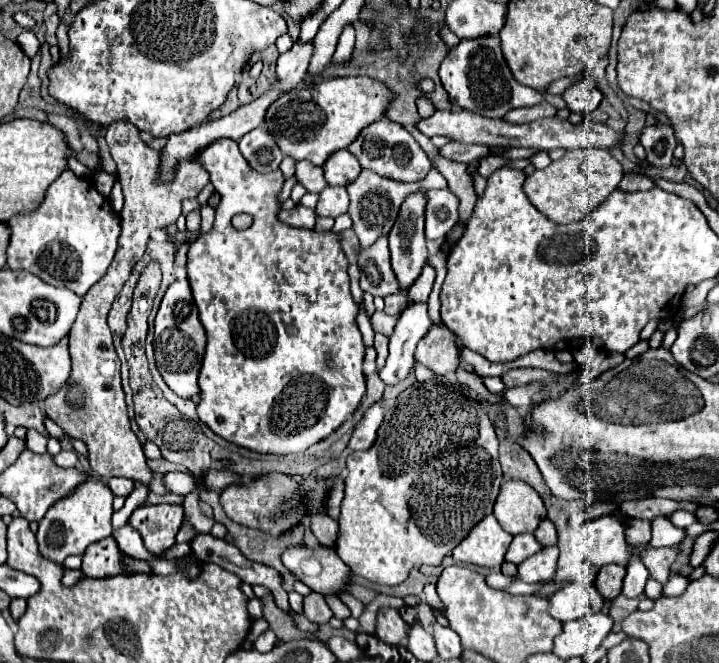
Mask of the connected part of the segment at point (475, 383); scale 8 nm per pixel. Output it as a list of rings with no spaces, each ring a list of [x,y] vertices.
[[[459,368],[459,370],[455,372],[455,376],[457,376],[457,382],[459,382],[461,386],[465,386],[465,388],[473,390],[475,394],[479,394],[480,398],[487,400],[492,404],[500,400],[499,395],[489,392],[489,390],[483,386],[483,380],[481,380],[477,374],[469,374],[467,370]]]

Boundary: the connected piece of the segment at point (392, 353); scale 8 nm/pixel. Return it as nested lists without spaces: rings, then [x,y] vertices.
[[[411,302],[397,320],[395,332],[389,340],[389,356],[385,368],[379,372],[385,384],[397,384],[404,380],[415,364],[417,342],[427,334],[431,318],[425,302]]]

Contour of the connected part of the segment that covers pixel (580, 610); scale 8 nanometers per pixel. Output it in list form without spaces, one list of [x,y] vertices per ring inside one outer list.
[[[573,582],[555,592],[549,602],[549,614],[559,622],[569,622],[599,612],[603,606],[603,596],[597,592],[593,584]]]

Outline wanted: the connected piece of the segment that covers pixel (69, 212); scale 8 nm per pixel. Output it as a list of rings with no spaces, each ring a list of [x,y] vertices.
[[[71,170],[51,184],[43,204],[33,214],[13,216],[7,224],[11,228],[7,266],[11,270],[27,270],[47,284],[69,288],[77,296],[85,296],[107,272],[121,228],[109,198],[101,196],[89,178],[79,178]]]

